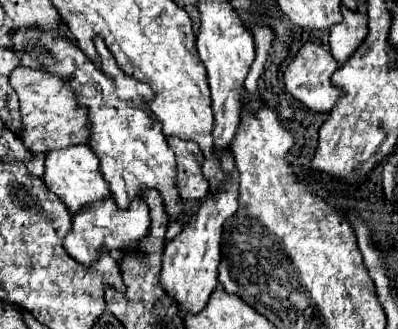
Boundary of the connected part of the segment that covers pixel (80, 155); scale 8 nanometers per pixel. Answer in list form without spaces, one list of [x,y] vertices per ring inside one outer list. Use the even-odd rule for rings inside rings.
[[[70,145],[70,147],[64,147],[64,149],[48,151],[42,181],[46,183],[46,187],[52,193],[56,193],[66,203],[70,213],[76,213],[86,203],[92,203],[96,199],[110,195],[108,183],[104,183],[102,175],[100,175],[98,159],[96,159],[96,155],[92,155],[92,149],[88,145]]]

